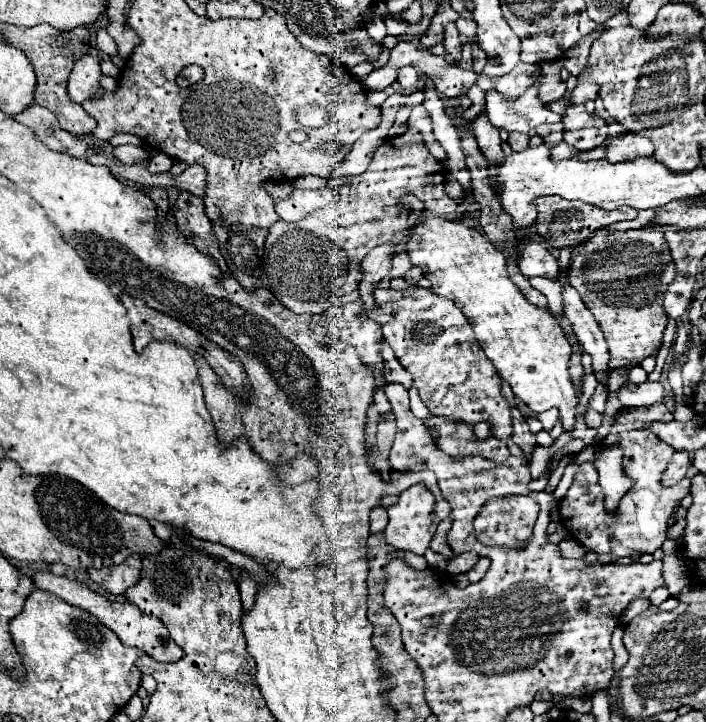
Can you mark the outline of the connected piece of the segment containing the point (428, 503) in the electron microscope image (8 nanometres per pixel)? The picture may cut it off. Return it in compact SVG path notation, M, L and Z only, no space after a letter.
M416 483L412 487L408 487L406 491L400 493L398 503L388 509L390 521L388 521L388 527L384 529L384 539L396 549L406 549L406 551L424 555L424 551L428 549L432 535L436 531L432 511L434 511L434 495L424 487L424 483Z

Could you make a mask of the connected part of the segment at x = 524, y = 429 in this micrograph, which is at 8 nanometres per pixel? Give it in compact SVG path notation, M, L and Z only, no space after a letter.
M502 383L502 395L504 395L504 399L510 403L510 407L512 407L512 427L514 427L514 433L512 433L512 441L516 443L516 445L520 445L522 449L526 449L526 453L528 453L528 457L530 457L530 445L534 445L536 443L536 435L530 432L528 429L528 425L526 425L526 421L524 421L524 417L522 417L522 413L520 413L520 409L516 407L516 401L514 401L514 395L510 393L510 387L506 389L508 385L506 383Z

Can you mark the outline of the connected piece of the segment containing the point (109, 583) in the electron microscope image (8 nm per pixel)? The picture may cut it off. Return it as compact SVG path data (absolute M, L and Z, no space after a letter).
M132 553L124 563L106 569L88 569L90 579L114 595L124 595L124 591L138 583L140 579L140 555Z

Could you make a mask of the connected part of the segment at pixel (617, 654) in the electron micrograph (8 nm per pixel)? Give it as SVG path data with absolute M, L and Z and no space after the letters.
M618 625L612 633L612 649L614 649L614 671L618 671L626 661L628 661L628 651L624 649L624 643L622 643L622 633L624 633L624 627Z

